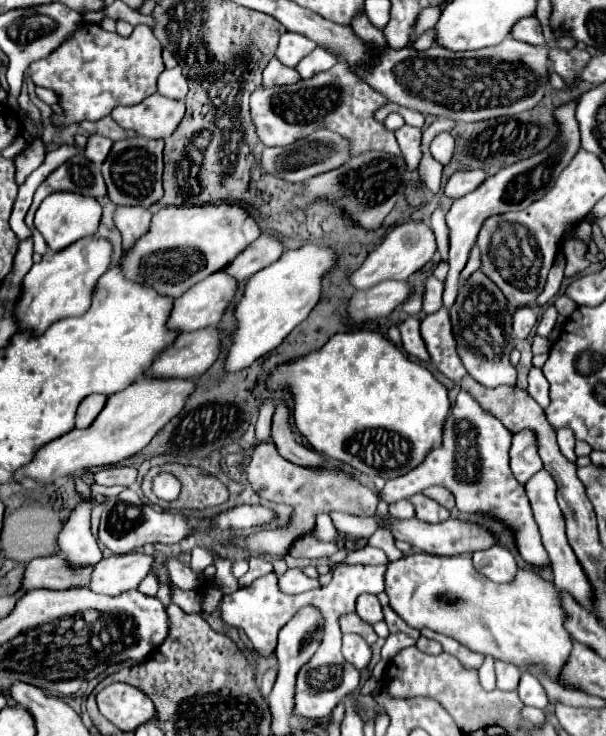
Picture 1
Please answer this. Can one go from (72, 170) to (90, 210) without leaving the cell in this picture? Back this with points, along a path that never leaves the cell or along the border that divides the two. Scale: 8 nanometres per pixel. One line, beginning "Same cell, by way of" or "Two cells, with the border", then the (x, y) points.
Two cells, with the border (35, 229), (34, 218), (40, 204), (46, 196), (52, 195), (54, 192), (70, 191), (99, 199)

